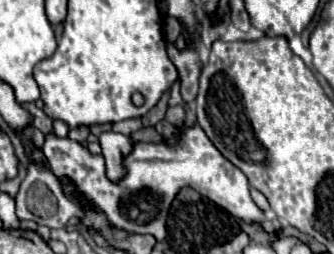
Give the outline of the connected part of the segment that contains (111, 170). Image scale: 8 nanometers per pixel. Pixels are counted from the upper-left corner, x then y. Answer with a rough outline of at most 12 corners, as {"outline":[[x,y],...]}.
{"outline":[[117,132],[99,136],[105,174],[117,184],[135,140]]}

